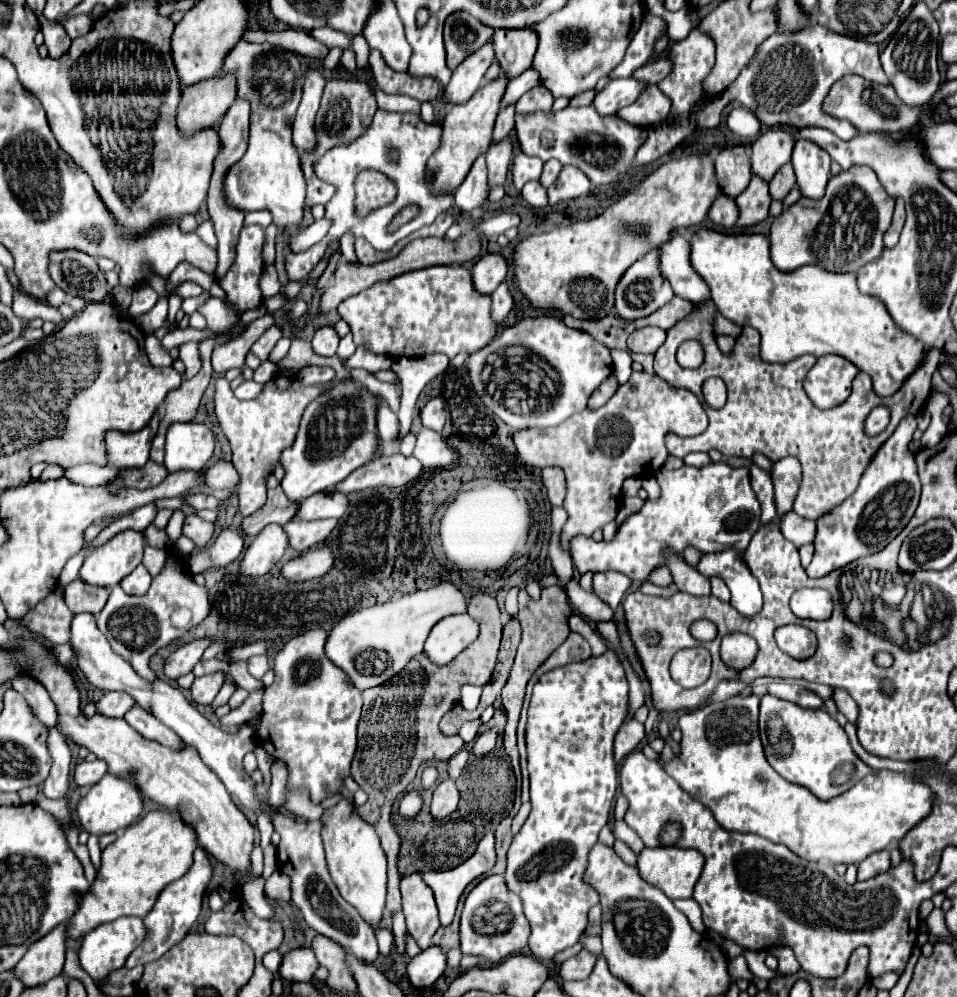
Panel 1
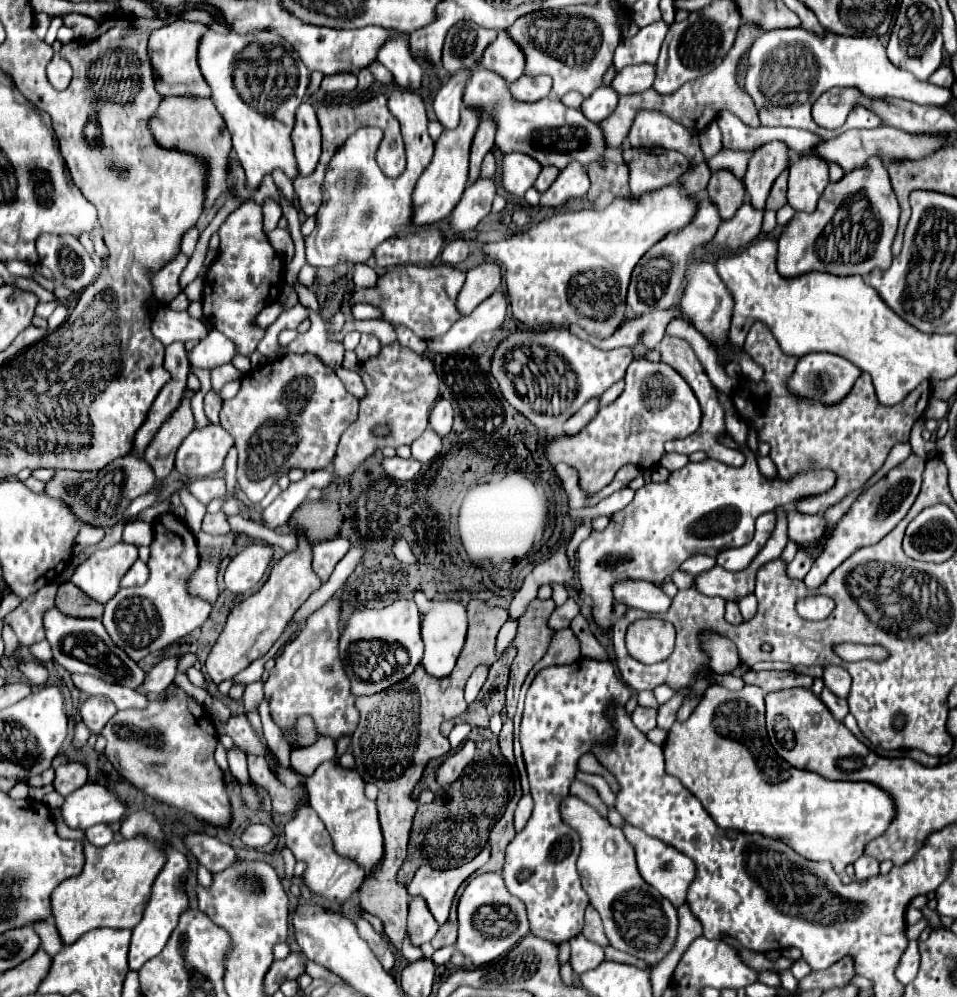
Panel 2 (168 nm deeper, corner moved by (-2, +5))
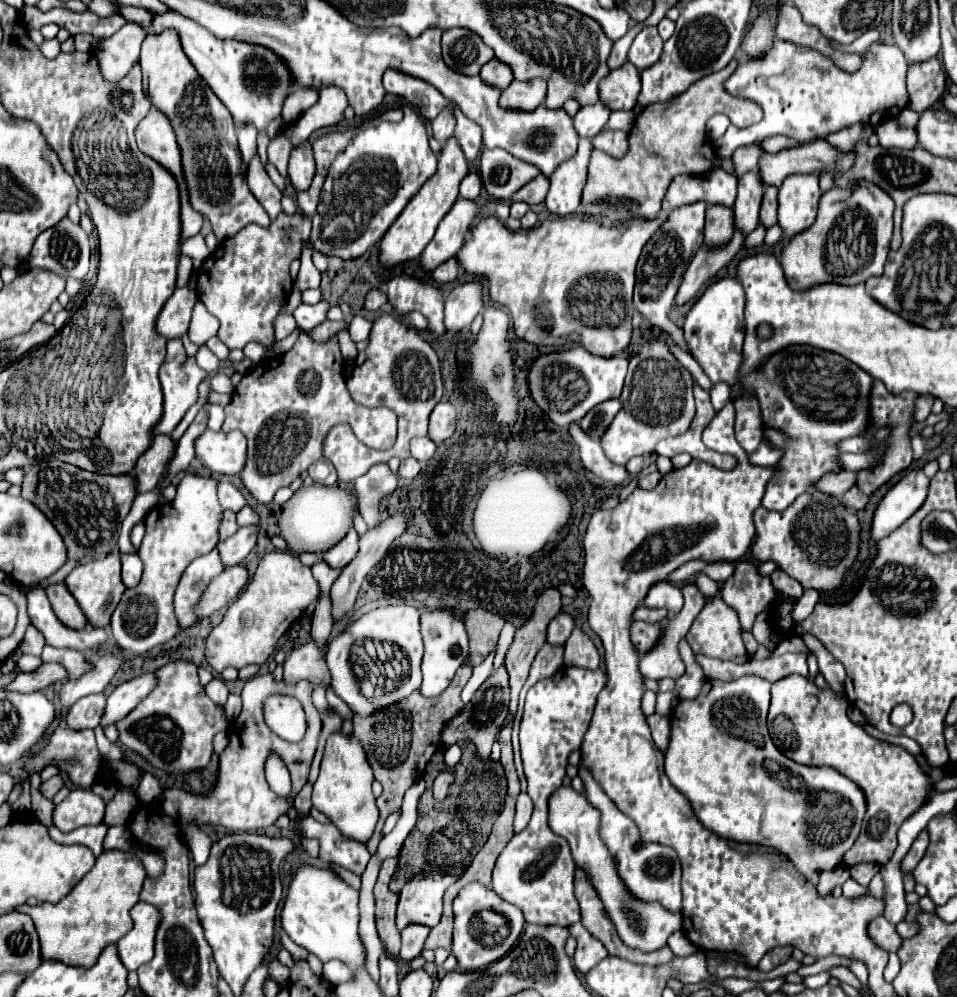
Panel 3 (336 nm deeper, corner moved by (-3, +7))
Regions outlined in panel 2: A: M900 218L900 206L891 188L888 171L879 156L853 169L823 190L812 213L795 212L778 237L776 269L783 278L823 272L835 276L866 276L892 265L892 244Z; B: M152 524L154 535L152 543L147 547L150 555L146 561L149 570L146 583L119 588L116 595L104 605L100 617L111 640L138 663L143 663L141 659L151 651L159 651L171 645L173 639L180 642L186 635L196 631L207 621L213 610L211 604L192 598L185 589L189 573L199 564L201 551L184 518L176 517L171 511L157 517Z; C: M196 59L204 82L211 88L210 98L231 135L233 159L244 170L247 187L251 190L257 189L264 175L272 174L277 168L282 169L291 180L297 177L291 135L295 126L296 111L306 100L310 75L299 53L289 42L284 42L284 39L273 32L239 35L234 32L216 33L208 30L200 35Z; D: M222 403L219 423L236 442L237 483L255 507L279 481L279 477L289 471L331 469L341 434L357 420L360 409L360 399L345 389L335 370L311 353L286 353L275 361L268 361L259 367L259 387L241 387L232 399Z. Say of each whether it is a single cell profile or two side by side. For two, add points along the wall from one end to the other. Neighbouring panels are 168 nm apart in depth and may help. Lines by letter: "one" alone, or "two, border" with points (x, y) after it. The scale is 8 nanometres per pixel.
A: one
B: one
C: one
D: one

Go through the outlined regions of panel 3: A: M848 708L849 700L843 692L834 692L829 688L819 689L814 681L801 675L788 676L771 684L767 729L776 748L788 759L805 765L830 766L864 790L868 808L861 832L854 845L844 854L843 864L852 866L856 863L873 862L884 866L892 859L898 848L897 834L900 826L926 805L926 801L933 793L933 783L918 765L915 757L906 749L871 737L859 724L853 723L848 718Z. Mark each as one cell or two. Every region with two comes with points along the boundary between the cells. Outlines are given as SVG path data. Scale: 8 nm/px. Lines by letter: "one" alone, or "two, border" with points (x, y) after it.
A: one

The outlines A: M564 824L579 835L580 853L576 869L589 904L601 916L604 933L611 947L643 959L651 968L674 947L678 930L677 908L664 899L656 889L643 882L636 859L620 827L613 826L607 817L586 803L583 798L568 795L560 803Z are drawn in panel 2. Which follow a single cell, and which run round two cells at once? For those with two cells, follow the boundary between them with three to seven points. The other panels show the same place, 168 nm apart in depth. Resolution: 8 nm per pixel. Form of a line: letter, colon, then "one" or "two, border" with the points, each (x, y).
A: one

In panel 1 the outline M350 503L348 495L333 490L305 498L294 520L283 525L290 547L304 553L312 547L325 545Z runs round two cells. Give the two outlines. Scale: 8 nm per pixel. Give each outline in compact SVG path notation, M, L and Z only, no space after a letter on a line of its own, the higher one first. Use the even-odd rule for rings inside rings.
M333 490L319 492L302 501L295 518L302 520L340 519L348 511L350 503L351 501L346 494Z
M294 518L291 522L284 524L283 529L289 536L290 547L298 553L304 553L312 547L325 545L337 524L336 518L318 520Z

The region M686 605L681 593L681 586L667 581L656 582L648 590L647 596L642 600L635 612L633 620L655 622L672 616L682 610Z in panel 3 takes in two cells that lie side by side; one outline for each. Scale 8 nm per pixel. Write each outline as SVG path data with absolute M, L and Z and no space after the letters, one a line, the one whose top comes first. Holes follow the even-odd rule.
M664 580L651 586L642 604L651 609L668 610L672 616L680 612L686 602L681 593L681 586Z
M644 604L639 605L633 612L633 620L642 620L644 622L655 622L670 616L668 610L651 609Z

